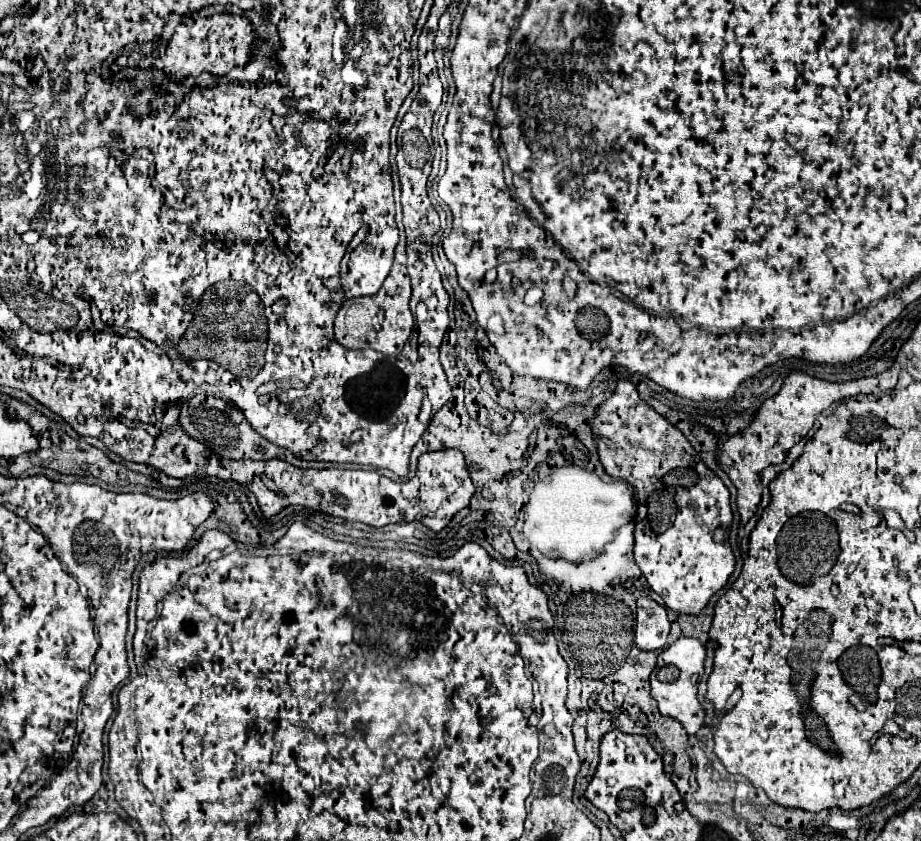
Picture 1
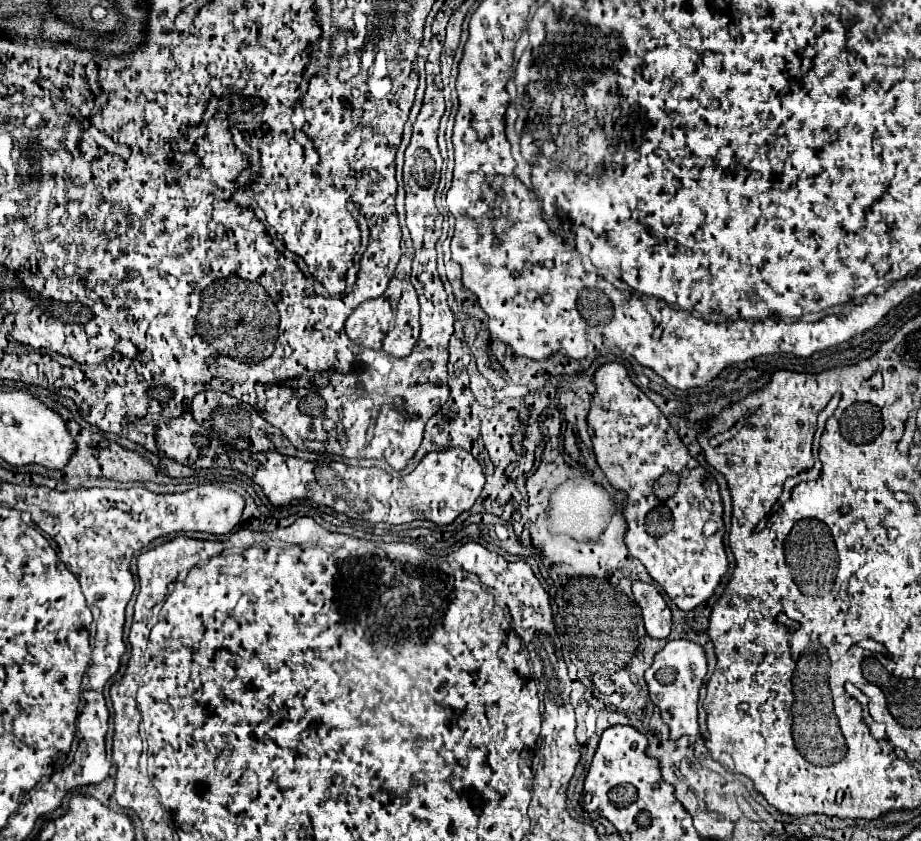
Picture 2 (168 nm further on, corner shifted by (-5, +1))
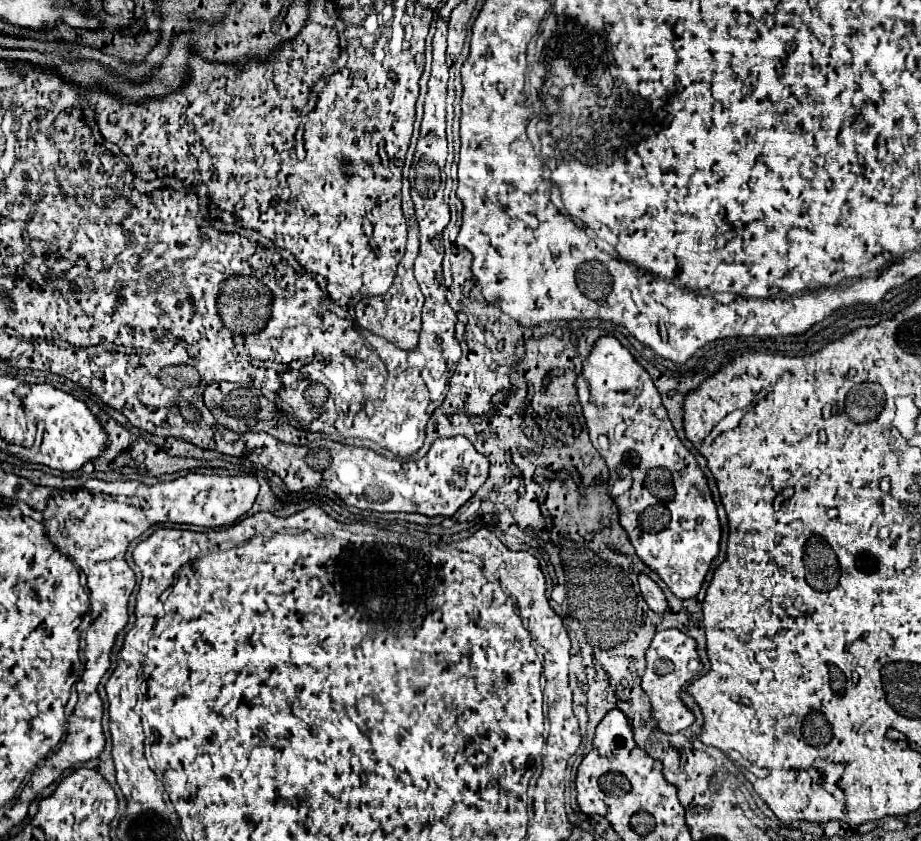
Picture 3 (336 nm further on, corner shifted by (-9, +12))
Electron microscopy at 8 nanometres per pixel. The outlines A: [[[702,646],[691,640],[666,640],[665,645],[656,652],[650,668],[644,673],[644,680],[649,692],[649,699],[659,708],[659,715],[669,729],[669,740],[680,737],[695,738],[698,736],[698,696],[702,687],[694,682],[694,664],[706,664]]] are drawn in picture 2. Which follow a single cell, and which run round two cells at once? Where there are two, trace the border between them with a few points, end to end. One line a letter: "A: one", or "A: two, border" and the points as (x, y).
A: one

